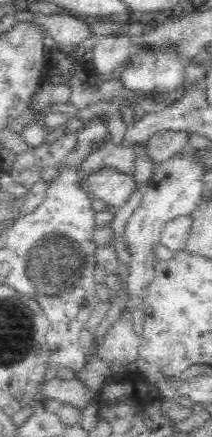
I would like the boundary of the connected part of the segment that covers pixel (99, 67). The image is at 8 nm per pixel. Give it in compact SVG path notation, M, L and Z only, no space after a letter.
M125 34L117 36L102 36L95 39L92 49L93 74L98 74L102 79L108 77L114 69L120 67L126 59L130 49L130 36Z

